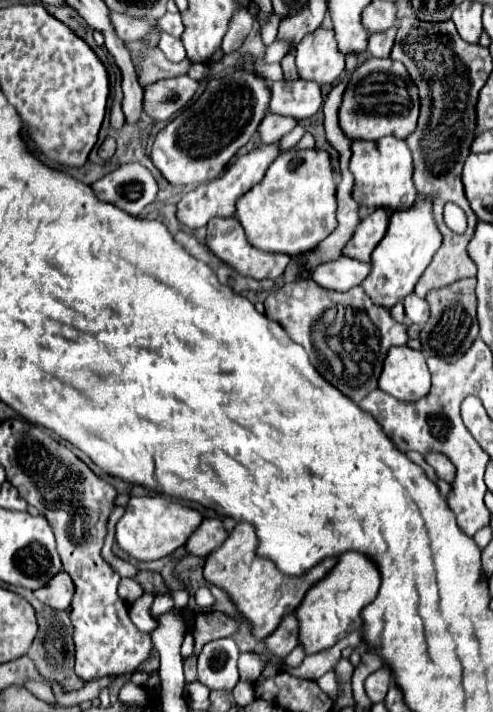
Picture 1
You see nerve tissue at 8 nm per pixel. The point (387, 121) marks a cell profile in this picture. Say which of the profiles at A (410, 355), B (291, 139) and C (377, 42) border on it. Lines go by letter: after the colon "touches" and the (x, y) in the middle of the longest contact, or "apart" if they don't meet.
A: apart
B: apart
C: touches (378, 57)

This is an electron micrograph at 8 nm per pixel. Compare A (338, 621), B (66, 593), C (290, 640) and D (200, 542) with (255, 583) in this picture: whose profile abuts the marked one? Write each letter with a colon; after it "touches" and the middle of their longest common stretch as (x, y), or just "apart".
A: touches (315, 583)
B: apart
C: touches (279, 623)
D: touches (220, 546)

